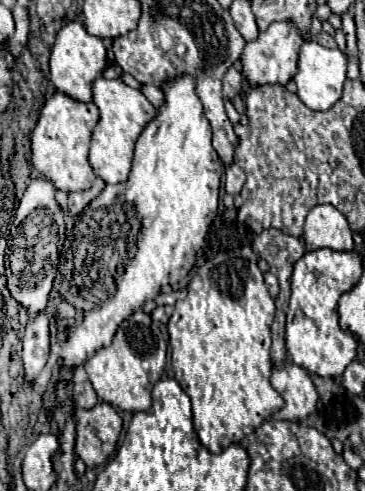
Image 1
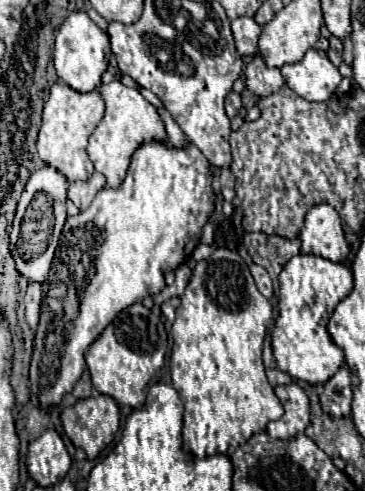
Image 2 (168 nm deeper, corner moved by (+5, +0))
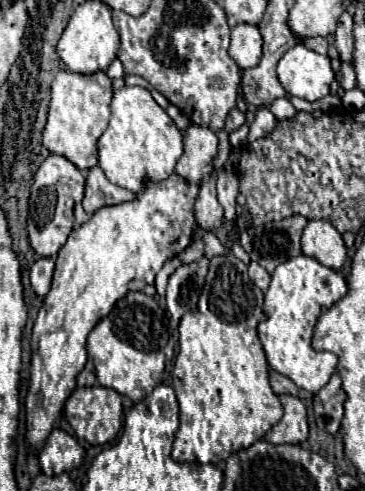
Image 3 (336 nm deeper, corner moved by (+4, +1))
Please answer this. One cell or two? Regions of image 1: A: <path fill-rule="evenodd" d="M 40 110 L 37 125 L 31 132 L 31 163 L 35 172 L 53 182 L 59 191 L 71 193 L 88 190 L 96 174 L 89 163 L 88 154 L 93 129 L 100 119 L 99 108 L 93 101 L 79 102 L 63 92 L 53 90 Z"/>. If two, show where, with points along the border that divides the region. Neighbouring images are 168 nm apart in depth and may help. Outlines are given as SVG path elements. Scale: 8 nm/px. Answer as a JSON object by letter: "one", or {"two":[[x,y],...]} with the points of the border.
{"A":"one"}

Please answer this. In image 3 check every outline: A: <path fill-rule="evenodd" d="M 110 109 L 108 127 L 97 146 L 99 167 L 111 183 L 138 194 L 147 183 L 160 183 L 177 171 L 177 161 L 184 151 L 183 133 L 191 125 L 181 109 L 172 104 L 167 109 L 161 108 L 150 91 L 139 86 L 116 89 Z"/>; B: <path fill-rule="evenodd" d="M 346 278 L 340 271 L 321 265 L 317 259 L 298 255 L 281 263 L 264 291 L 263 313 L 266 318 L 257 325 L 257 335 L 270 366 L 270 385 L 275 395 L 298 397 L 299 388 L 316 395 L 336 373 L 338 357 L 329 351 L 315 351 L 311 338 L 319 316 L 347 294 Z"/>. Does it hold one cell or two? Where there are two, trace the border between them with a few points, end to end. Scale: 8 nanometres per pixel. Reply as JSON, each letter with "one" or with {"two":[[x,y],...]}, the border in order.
{"A":{"two":[[166,109],[165,112],[183,132]]},"B":{"two":[[270,370],[276,370],[283,374],[298,388]]}}

